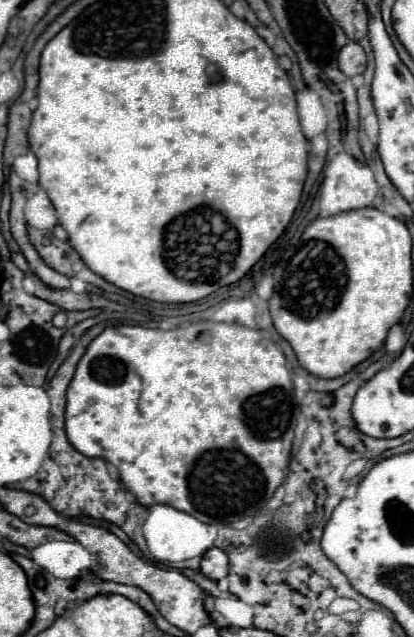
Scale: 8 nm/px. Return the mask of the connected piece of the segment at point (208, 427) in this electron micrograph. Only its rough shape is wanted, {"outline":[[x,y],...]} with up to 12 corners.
{"outline":[[119,325],[65,431],[141,505],[257,511],[293,431],[259,329]]}

